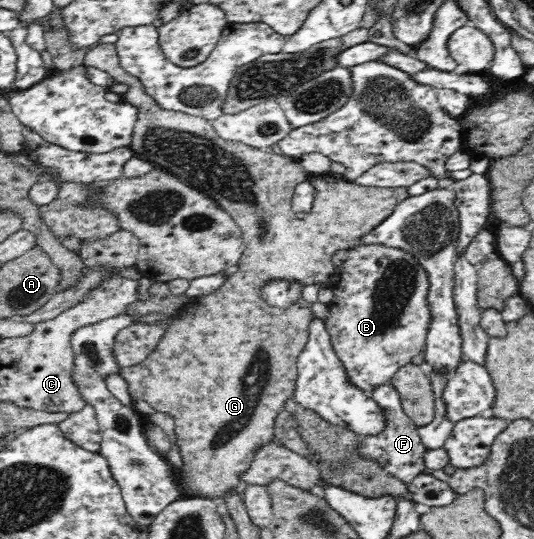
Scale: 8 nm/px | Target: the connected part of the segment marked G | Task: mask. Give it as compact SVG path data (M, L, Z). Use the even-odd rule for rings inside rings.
M102 43L98 47L95 47L86 53L84 57L84 66L86 68L96 67L96 69L104 71L110 75L115 83L125 83L129 85L127 92L121 95L122 102L130 103L138 108L138 119L133 129L132 144L130 148L134 150L136 157L148 160L155 167L165 170L169 174L175 175L180 181L185 184L189 184L193 188L200 190L204 195L212 198L220 207L224 208L231 216L232 219L241 227L245 248L241 258L239 259L238 271L234 275L230 276L229 279L224 282L222 287L218 287L214 293L206 295L206 297L191 299L188 302L187 308L179 313L176 318L173 319L172 323L168 325L168 329L162 335L162 339L158 341L156 349L152 351L150 355L144 361L134 365L132 367L124 367L120 369L121 376L128 383L128 392L132 399L143 399L146 403L149 403L156 411L170 414L174 419L174 429L176 434L176 445L180 450L181 457L183 459L183 465L181 467L181 481L184 486L184 497L188 498L204 498L208 500L217 501L218 506L222 507L223 496L229 490L236 490L236 492L242 493L244 491L244 482L240 475L250 467L252 459L254 459L254 451L260 449L262 445L270 443L273 439L274 433L274 421L280 411L283 410L285 401L289 397L293 397L294 387L296 387L296 377L298 377L298 370L296 370L296 363L298 354L305 348L308 341L308 327L310 327L310 321L314 319L312 314L311 304L303 299L296 301L294 305L290 307L272 307L265 302L265 299L260 295L260 288L268 281L296 281L302 285L316 284L319 285L322 282L330 283L333 280L335 267L332 264L332 255L340 249L352 249L360 245L360 237L370 233L376 225L380 225L384 219L394 211L394 207L404 201L409 195L407 192L408 187L374 187L358 185L354 181L346 181L340 177L335 183L327 183L321 175L314 175L313 173L308 174L302 165L291 158L287 158L283 155L278 155L275 152L267 153L264 149L258 149L257 147L248 146L239 142L228 142L221 139L217 134L213 126L213 122L209 119L204 119L200 116L188 115L181 111L170 111L165 110L153 100L152 97L146 94L144 85L136 77L129 75L122 68L119 63L118 54L116 53L116 46L112 43ZM304 180L310 180L312 186L316 188L316 195L313 201L312 209L306 215L306 219L298 219L296 212L291 208L291 199L293 197L293 191L296 185L302 183Z

